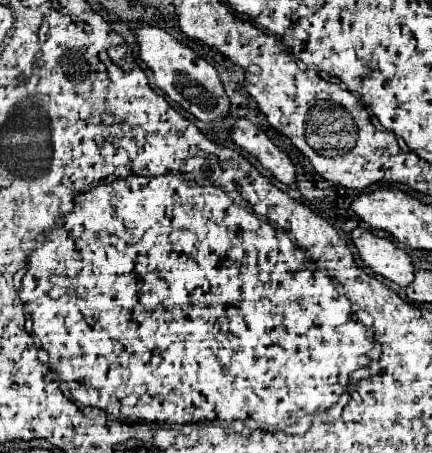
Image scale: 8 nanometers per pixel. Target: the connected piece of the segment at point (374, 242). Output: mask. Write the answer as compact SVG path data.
M354 228L350 232L350 238L366 266L370 266L376 274L394 280L402 288L410 284L414 268L412 258L406 250L396 248L388 238L376 236L374 232L366 228Z

